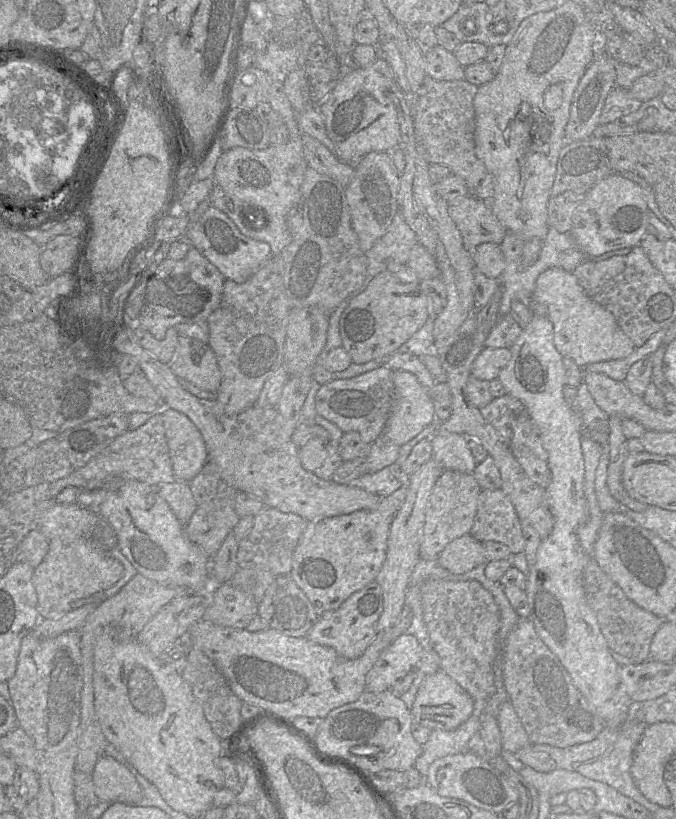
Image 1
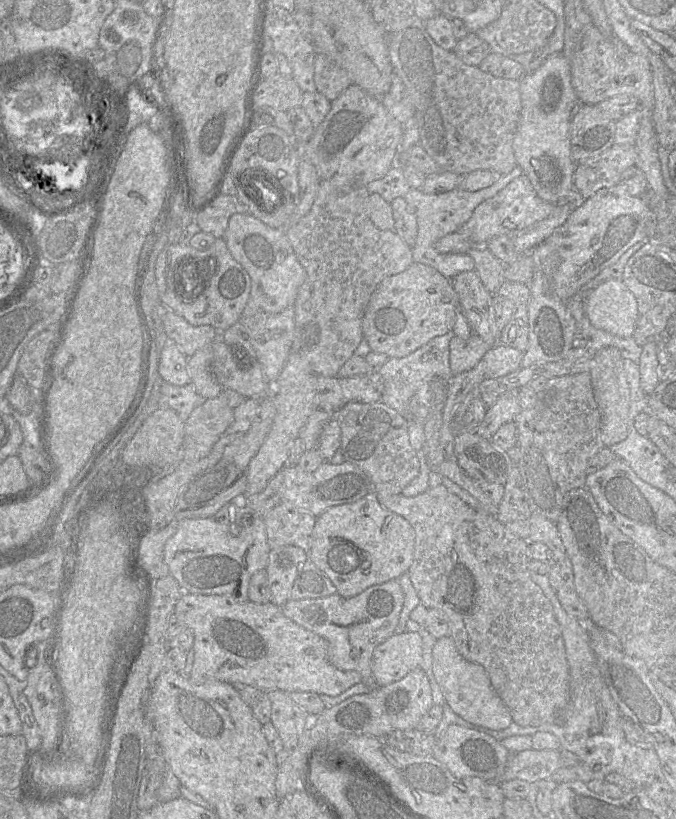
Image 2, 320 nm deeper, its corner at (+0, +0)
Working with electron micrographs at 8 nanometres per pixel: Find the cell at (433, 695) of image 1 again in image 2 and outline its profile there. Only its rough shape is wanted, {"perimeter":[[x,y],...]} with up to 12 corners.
{"perimeter":[[450,636],[436,639],[432,672],[445,704],[467,722],[513,722],[484,667]]}

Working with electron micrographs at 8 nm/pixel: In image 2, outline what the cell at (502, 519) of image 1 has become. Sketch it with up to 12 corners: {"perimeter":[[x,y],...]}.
{"perimeter":[[532,514],[528,543],[543,543],[552,562],[567,557],[555,523]]}

